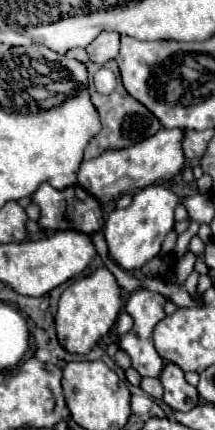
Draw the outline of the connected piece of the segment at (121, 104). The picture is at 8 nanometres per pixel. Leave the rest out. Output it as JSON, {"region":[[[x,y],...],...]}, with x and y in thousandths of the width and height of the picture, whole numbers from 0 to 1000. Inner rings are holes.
{"region":[[[344,112],[344,116],[316,116],[298,126],[307,135],[344,135],[363,144],[381,144],[400,158],[409,158],[409,172],[419,172],[419,195],[409,195],[409,214],[419,214],[419,228],[428,228],[428,242],[447,247],[456,265],[465,265],[465,284],[474,284],[474,298],[465,307],[409,330],[400,349],[391,349],[391,367],[437,367],[456,358],[474,358],[474,349],[502,349],[502,344],[586,344],[586,340],[614,340],[670,321],[698,321],[716,316],[753,293],[735,284],[735,274],[670,247],[651,242],[633,228],[614,228],[567,191],[549,191],[540,209],[512,219],[512,223],[474,223],[437,209],[437,195],[428,195],[428,167],[437,167],[437,144],[419,144],[409,126],[391,121],[391,112]]]}

